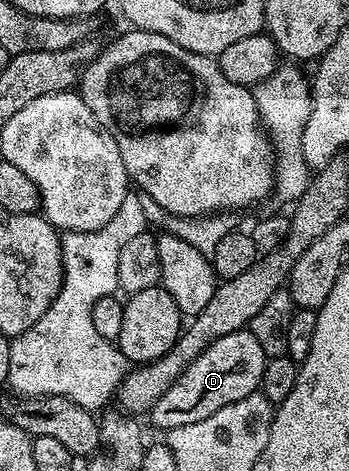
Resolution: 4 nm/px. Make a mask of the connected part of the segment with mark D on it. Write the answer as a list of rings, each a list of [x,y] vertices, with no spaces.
[[[251,330],[226,333],[226,337],[218,337],[198,356],[184,374],[154,404],[150,412],[152,423],[161,429],[178,425],[194,425],[194,421],[202,421],[210,417],[210,413],[218,413],[226,405],[234,405],[234,401],[242,401],[246,397],[257,394],[266,356],[262,345],[254,341]]]

